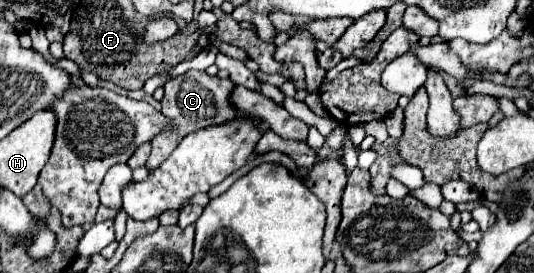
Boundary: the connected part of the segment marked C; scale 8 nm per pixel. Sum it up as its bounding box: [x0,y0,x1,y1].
[146,71,242,169]

